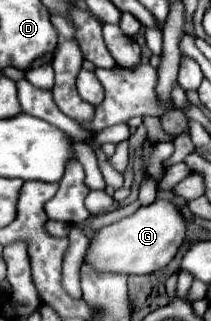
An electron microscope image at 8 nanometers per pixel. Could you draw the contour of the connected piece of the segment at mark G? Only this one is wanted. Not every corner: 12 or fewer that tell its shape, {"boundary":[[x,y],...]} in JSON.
{"boundary":[[163,199],[101,227],[83,263],[99,273],[163,269],[185,237]]}

